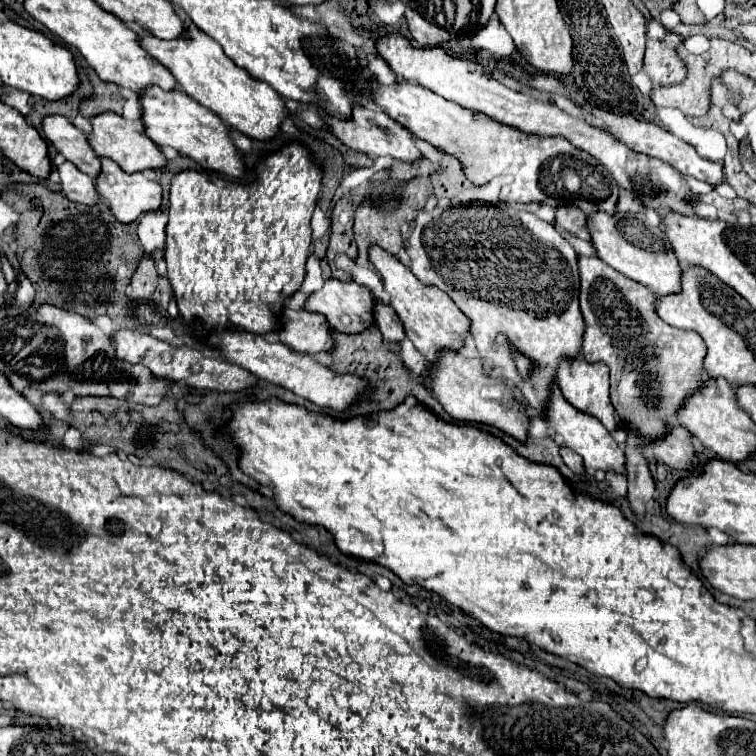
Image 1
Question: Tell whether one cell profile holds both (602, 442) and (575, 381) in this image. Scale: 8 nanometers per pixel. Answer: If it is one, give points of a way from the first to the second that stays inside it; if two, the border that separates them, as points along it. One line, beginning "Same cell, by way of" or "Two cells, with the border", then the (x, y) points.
Two cells, with the border (556, 383), (563, 398), (572, 407), (598, 419), (612, 434)

